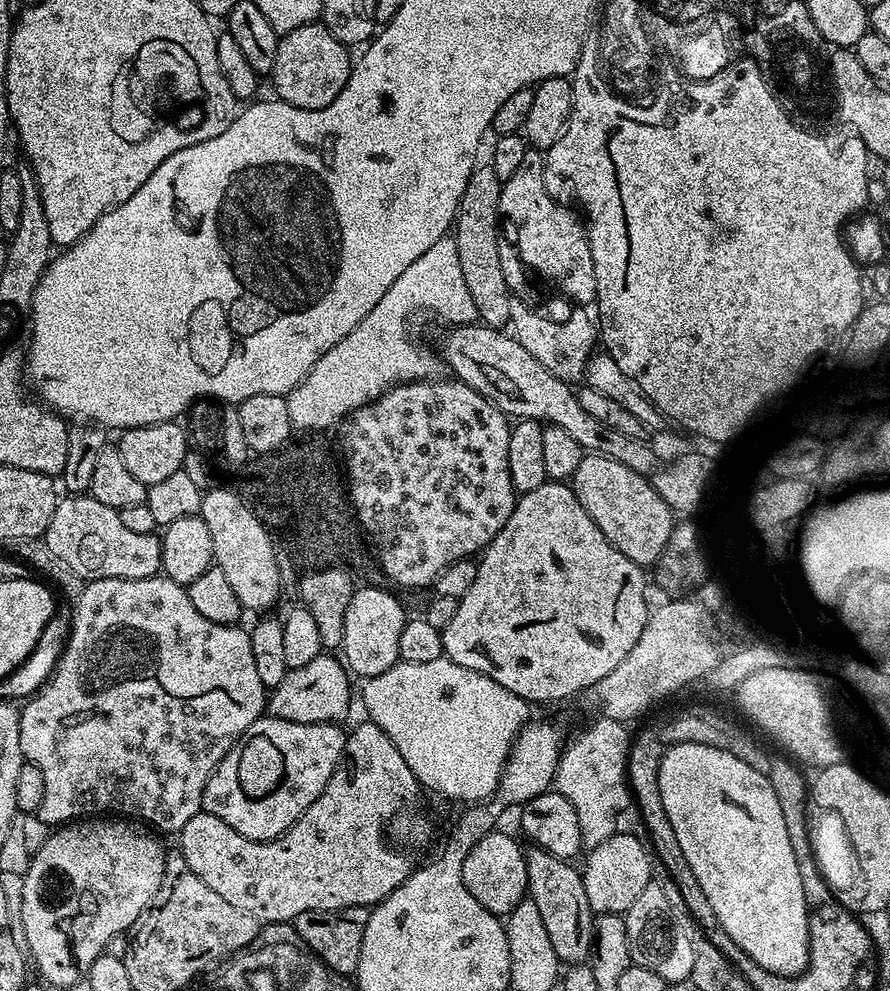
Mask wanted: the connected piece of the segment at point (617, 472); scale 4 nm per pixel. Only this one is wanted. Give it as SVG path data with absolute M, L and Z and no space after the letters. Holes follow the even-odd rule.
M585 455L570 478L578 502L602 534L626 558L641 566L655 565L674 527L674 513L645 477L614 462L609 456ZM673 519L673 520L672 520Z

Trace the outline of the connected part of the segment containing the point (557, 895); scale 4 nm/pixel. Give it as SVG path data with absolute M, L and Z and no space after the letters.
M535 846L527 849L524 862L528 875L527 895L538 906L538 914L542 914L542 923L546 926L546 934L550 937L550 943L554 946L554 954L565 965L583 964L589 959L594 948L594 913L590 902L586 902L586 886L583 875L576 872L567 860L560 860L554 854L550 854Z

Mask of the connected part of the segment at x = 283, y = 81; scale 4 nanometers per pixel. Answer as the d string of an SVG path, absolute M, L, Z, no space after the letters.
M320 22L298 26L298 30L283 33L278 42L278 54L274 57L274 66L270 73L272 84L276 87L275 95L290 106L302 110L322 110L330 106L330 102L334 102L334 98L342 94L342 86L346 86L352 73L354 60L351 55L348 57L348 52L346 45L338 42L338 38L334 38L334 34L330 34L330 30Z

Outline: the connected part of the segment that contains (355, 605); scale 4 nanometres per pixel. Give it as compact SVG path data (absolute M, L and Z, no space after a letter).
M384 586L357 587L350 598L350 606L346 606L346 626L342 626L340 648L344 652L343 663L353 677L377 676L400 660L398 637L402 634L406 613L399 598L391 596L386 589Z

